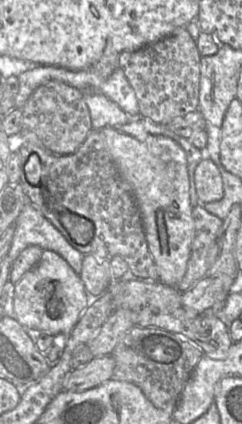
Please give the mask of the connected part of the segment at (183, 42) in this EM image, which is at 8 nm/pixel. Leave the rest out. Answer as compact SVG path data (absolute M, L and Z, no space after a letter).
M179 27L167 37L138 50L121 52L119 66L135 91L139 117L166 124L197 111L201 57L196 41L185 27Z

